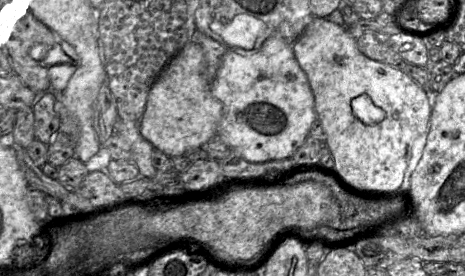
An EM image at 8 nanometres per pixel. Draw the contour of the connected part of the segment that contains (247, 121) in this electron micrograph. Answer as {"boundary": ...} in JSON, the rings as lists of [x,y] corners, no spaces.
{"boundary":[[[271,35],[252,55],[244,56],[226,50],[211,83],[213,96],[223,106],[218,134],[235,155],[246,161],[265,162],[292,156],[303,144],[316,122],[314,95],[305,72],[294,56],[292,44],[279,36]]]}

